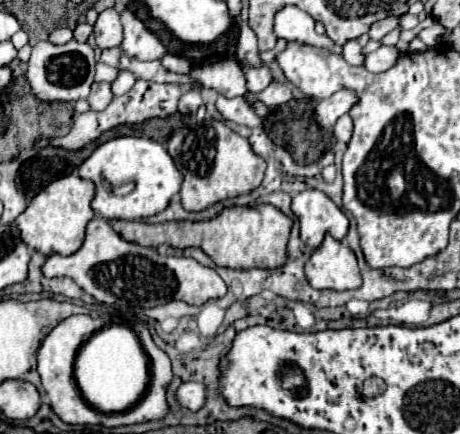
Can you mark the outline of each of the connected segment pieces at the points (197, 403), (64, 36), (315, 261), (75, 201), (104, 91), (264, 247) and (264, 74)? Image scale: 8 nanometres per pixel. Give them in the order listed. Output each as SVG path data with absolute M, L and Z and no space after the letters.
M193 381L184 382L177 389L177 401L181 407L187 407L191 411L199 411L206 401L206 386Z
M63 27L63 29L55 29L51 35L49 35L49 41L53 45L65 45L67 41L73 39L73 31L69 27Z
M331 235L325 237L323 245L305 263L305 277L315 289L349 291L361 287L361 273L353 251Z
M75 172L53 181L41 193L37 193L29 203L29 207L17 217L21 239L27 243L27 247L47 257L51 253L61 253L61 255L75 253L81 247L81 241L85 239L87 223L95 215L91 209L93 193L95 193L93 181L85 181Z
M93 83L91 85L91 95L89 95L89 105L93 111L101 111L109 105L109 101L113 99L111 87L109 83Z
M249 205L225 209L211 221L167 221L159 225L147 225L141 221L113 221L113 229L131 243L143 247L169 245L175 249L199 247L219 267L229 269L277 269L287 261L287 241L293 221L273 205Z
M263 67L263 69L243 69L245 71L245 77L247 77L247 89L257 93L257 91L263 91L271 81L273 81L273 75L271 75L271 69Z

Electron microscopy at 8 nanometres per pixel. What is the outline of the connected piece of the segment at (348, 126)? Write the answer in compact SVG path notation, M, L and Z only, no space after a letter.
M349 115L339 117L337 123L335 123L335 127L333 127L333 135L335 135L339 141L347 143L347 141L351 139L351 133L353 133L353 121L351 121L351 117L349 117Z

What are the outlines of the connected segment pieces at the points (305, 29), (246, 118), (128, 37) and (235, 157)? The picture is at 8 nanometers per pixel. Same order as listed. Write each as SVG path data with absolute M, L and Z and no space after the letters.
M283 7L277 15L275 15L275 35L277 37L285 37L289 41L301 41L313 47L325 47L331 53L341 53L343 49L337 43L329 43L327 37L317 35L313 31L315 21L311 15L307 15L305 11L301 11L299 7Z
M223 95L217 97L217 111L223 115L223 119L233 121L237 125L245 125L245 127L259 127L261 125L261 117L255 113L255 109L243 99L243 97L235 97L235 99L227 99Z
M131 11L121 13L121 25L123 25L121 49L125 55L135 57L139 61L153 61L165 55L163 43Z
M205 117L199 125L189 125L173 133L167 151L183 173L181 203L185 211L203 211L219 201L247 195L261 185L265 175L265 159L249 149L249 141L231 131L223 121L211 117Z

